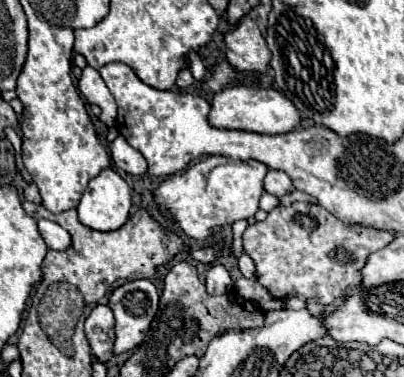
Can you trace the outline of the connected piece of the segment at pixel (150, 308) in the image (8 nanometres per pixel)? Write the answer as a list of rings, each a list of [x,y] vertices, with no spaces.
[[[135,279],[135,281],[129,281],[121,287],[117,287],[111,293],[109,307],[115,313],[115,347],[113,347],[113,351],[119,355],[119,353],[131,351],[143,343],[143,339],[151,327],[151,321],[157,313],[157,307],[159,307],[159,293],[149,279]]]

